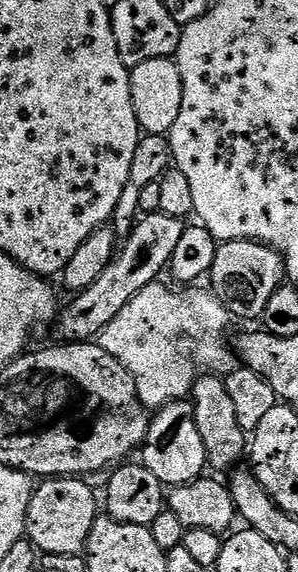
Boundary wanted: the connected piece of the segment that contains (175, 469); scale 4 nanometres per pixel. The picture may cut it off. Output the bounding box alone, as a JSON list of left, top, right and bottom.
[141,401,208,487]

